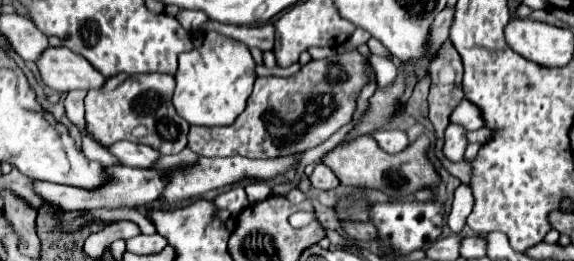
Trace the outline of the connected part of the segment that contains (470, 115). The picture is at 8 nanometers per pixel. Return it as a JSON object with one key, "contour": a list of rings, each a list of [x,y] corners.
{"contour":[[[464,98],[464,100],[458,104],[458,108],[452,112],[450,122],[462,124],[462,126],[468,128],[468,130],[478,130],[478,128],[482,128],[484,118],[482,118],[482,110],[480,110],[476,104],[472,104],[470,100]]]}

